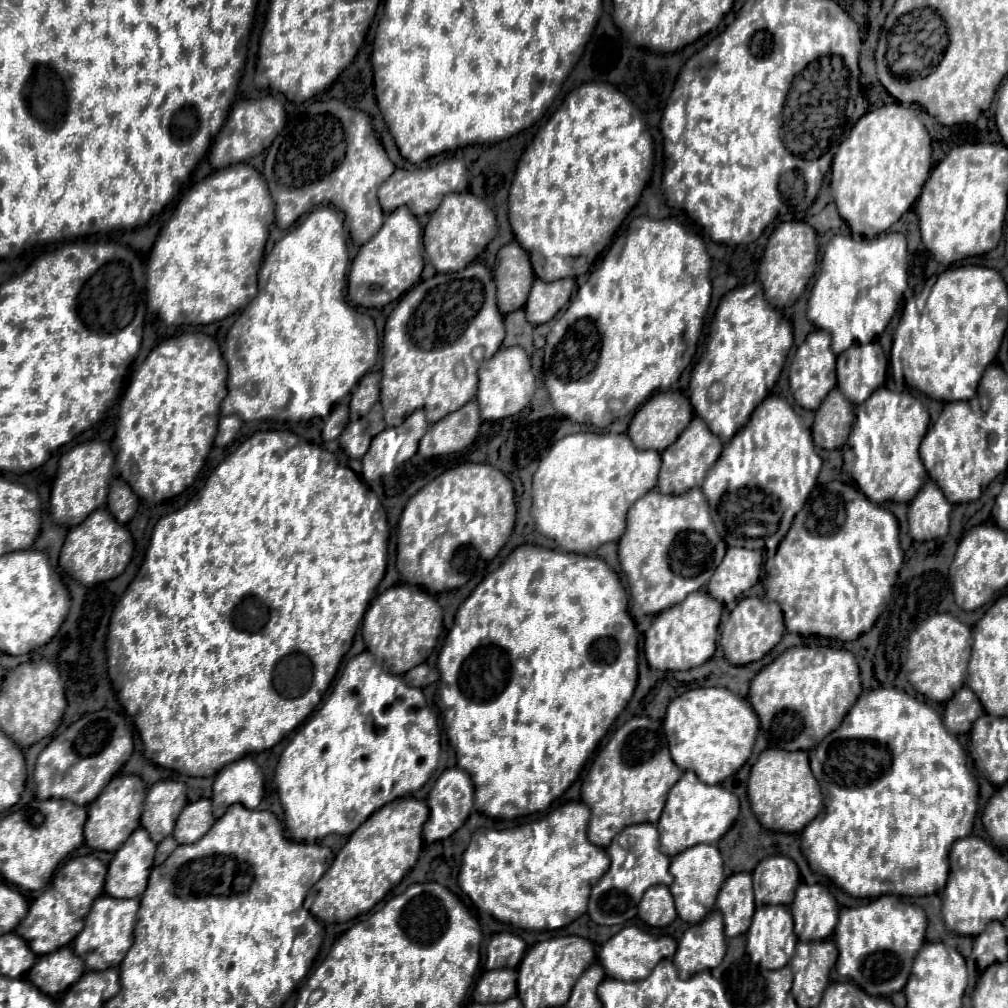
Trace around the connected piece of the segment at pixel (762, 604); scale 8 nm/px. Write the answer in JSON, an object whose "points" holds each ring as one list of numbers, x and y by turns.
{"points":[[744,597,734,611,730,613,726,625,722,627,720,645,724,649,726,659,732,665,748,665,752,661,760,661,768,651,772,651,782,639,786,627,782,619,782,611,774,601,762,601,758,597]]}

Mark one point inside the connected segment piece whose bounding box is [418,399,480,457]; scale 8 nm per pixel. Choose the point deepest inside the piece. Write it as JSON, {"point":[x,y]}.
{"point":[457,430]}

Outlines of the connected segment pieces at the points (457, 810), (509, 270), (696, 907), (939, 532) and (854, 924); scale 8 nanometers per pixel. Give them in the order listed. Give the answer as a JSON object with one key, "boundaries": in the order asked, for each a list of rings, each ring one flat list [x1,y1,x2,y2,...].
{"boundaries":[[[458,767,446,769,438,777,438,781,434,783,434,787,428,795,430,819,424,825,424,841,434,843,434,841,440,841,440,839,448,839,454,831,458,831,466,823,470,809,472,809,472,803,474,803,474,785,470,781,470,775,466,775,466,771,458,769]],[[512,241,504,245,496,255,494,279,498,287,498,309,500,313,510,313,522,309,530,287,534,283,534,271,530,265,530,257,522,247]],[[716,845,690,847,690,851,672,857,670,873,674,875,674,883,670,885,670,891,680,919,684,919,686,923,702,921,714,909,716,895,724,883,724,869,722,869,722,857,718,847]],[[934,481,924,483,908,509,910,537,916,541,928,541,944,537,948,533,952,505,942,495]],[[882,895,868,905,842,909,834,931,839,953,838,973,850,977,858,987,874,997,902,991,910,975,914,955,924,943,926,925,924,909,912,903,902,903,898,895]]]}

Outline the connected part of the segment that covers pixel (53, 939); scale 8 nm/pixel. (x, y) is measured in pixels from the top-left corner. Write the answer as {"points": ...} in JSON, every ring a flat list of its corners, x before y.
{"points":[[84,855,70,859,54,875,48,889,31,903,28,915,16,927,16,933,26,939,26,943,36,955,46,955,60,947,70,945,74,937,82,931,94,899,104,893,104,877,106,865,98,857]]}

